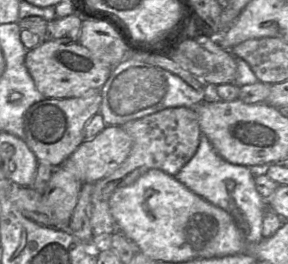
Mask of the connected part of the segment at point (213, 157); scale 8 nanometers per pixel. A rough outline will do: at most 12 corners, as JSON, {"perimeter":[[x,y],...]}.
{"perimeter":[[201,133],[174,177],[229,213],[247,241],[270,208],[249,167],[223,159]]}

